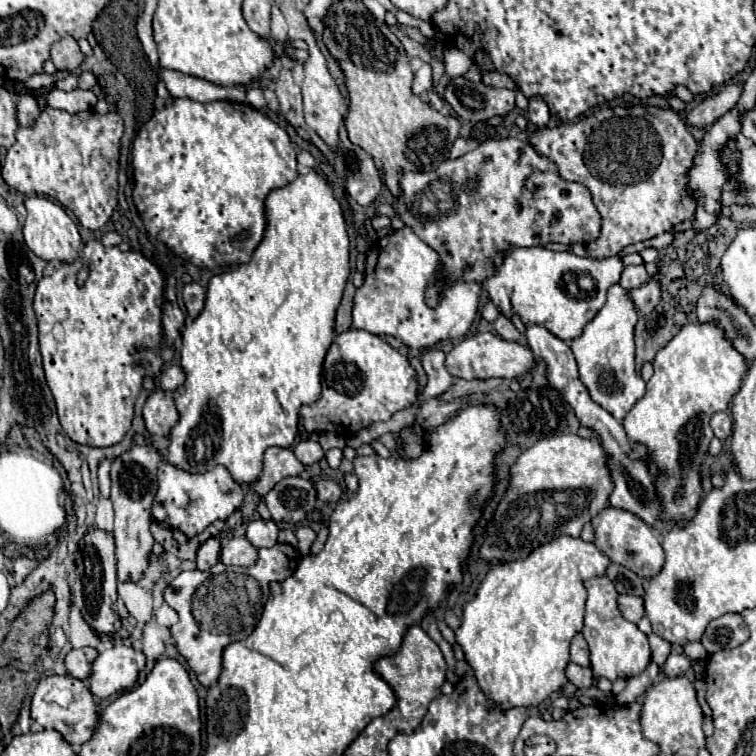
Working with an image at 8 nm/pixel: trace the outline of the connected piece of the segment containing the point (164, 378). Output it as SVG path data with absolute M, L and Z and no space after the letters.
M171 364L169 368L165 368L165 370L159 374L157 386L159 386L161 390L175 390L177 386L183 384L183 380L185 380L185 374L183 374L181 366Z

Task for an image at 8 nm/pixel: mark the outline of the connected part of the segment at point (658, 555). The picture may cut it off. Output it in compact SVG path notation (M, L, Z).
M607 506L607 508L601 510L601 514L597 518L593 518L591 524L595 528L595 546L611 562L621 564L621 566L637 572L643 578L647 576L647 572L649 572L649 578L653 578L661 570L661 566L663 566L663 548L659 544L659 538L655 536L655 530L651 526L647 526L633 512Z

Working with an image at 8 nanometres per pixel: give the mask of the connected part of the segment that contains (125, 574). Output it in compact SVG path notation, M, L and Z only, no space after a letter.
M133 446L113 460L111 466L111 502L115 508L115 556L119 580L137 582L147 568L147 556L155 544L151 536L151 504L157 492L157 462L161 454L155 446Z

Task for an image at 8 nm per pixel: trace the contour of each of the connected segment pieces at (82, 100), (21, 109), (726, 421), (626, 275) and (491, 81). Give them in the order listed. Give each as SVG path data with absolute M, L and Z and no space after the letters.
M51 88L47 92L47 102L51 102L51 106L67 110L67 112L79 112L79 110L91 110L97 104L97 98L91 90L82 90L77 88L70 92Z
M17 92L15 110L17 110L17 122L21 126L31 126L31 122L35 122L35 118L39 116L39 106L31 92Z
M717 412L711 418L711 428L719 440L725 440L731 436L731 424L733 424L733 420L727 412Z
M627 266L623 272L621 272L621 288L625 290L633 290L633 288L639 288L643 286L645 282L649 280L647 272L645 272L645 266Z
M487 72L481 78L481 82L485 86L495 86L495 88L515 88L515 84L511 82L511 78L505 76L505 74L499 74L499 72Z

